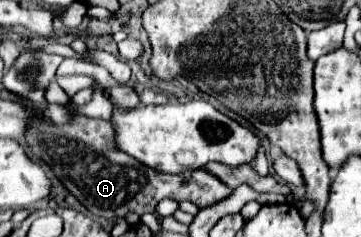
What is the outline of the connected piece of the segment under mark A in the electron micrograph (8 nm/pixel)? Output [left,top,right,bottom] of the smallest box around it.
[25,115,233,219]

